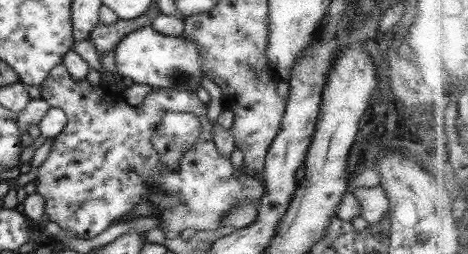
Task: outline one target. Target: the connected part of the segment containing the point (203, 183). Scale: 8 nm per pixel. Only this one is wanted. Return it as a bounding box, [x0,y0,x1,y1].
[32,64,265,238]

